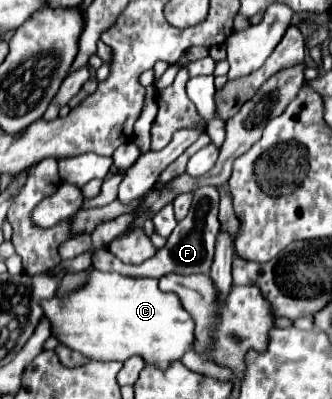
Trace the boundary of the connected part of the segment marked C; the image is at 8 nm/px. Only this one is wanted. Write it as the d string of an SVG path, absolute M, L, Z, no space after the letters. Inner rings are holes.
M89 270L87 280L75 292L59 298L53 296L49 300L41 300L43 316L51 324L51 336L59 340L59 344L81 352L91 360L119 360L125 362L133 354L145 358L147 364L167 366L173 360L179 360L193 342L193 320L187 310L181 306L179 298L169 292L161 292L155 278L129 278L117 272L101 272Z

